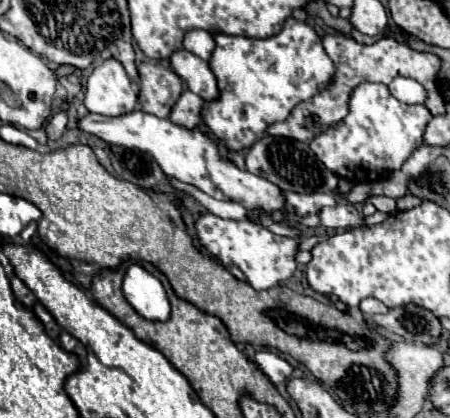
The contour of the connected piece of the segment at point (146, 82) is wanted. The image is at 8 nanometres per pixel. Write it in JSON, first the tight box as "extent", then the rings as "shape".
{"extent":[137,62,183,118],"shape":[[[143,62],[137,68],[141,70],[141,108],[153,116],[169,118],[171,108],[183,92],[183,80],[161,64]]]}

